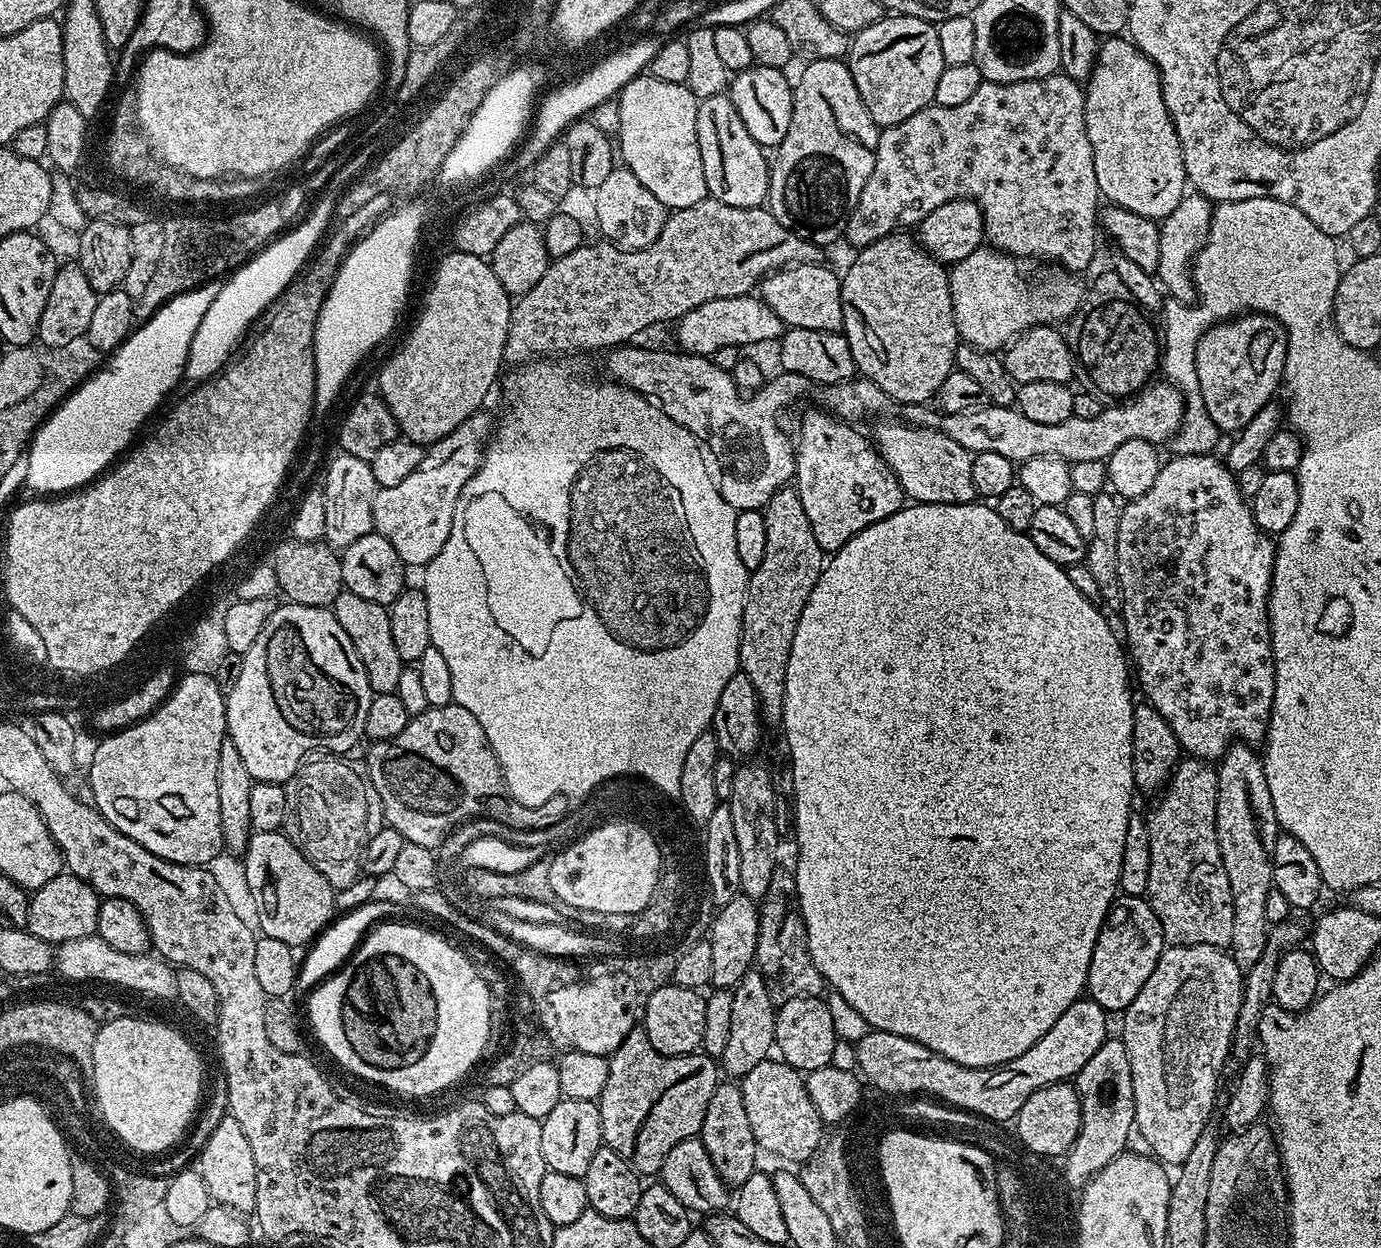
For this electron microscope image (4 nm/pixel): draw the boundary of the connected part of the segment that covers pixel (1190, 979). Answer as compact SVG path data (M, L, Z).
M1175 946L1165 947L1164 953L1158 958L1158 966L1154 966L1154 974L1146 978L1146 986L1138 990L1138 998L1130 1002L1130 1006L1124 1009L1122 1019L1124 1019L1124 1033L1122 1039L1126 1046L1126 1058L1130 1058L1130 1078L1134 1078L1134 1110L1136 1111L1135 1131L1140 1132L1142 1139L1148 1143L1147 1151L1155 1159L1165 1165L1179 1166L1186 1158L1190 1158L1190 1150L1194 1150L1194 1142L1202 1134L1202 1130L1209 1123L1212 1116L1212 1107L1216 1104L1216 1083L1220 1080L1220 1071L1224 1068L1224 1063L1229 1062L1230 1053L1233 1048L1233 1032L1236 1029L1236 1020L1239 1017L1240 1004L1243 1001L1243 990L1246 987L1245 973L1235 964L1234 958L1223 948L1214 946Z

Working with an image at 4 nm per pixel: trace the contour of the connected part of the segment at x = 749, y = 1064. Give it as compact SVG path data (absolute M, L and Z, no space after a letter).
M755 970L744 975L736 983L736 987L731 989L731 994L734 1014L730 1014L730 1038L726 1041L726 1050L722 1050L718 1060L725 1077L742 1078L747 1072L754 1070L758 1062L769 1059L776 1042L777 1009L770 994L766 994L766 982L762 982L759 972Z

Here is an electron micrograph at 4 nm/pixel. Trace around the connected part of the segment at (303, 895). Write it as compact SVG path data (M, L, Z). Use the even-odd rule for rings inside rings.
M253 831L248 839L248 846L242 854L242 859L244 859L244 884L248 887L250 895L260 896L260 901L256 904L257 910L265 911L264 921L260 924L261 929L259 928L263 935L278 938L278 942L286 942L294 950L300 950L300 947L303 949L311 945L316 937L332 923L334 913L337 911L337 889L332 888L330 882L326 882L323 874L288 841L283 831Z

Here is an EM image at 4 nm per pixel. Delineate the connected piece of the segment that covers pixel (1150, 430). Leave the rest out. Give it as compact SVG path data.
M1149 383L1123 402L1113 403L1116 404L1113 408L1101 407L1098 418L1078 418L1072 415L1066 422L1058 422L1058 426L1045 426L1042 422L1026 418L1026 414L1022 414L1015 406L1003 408L994 403L962 414L945 414L928 404L905 404L902 408L902 420L905 424L945 432L950 438L954 438L954 442L958 442L958 446L973 454L993 452L1002 454L1013 462L1038 458L1038 454L1054 454L1072 464L1107 461L1108 456L1114 454L1114 450L1118 450L1122 442L1130 442L1130 438L1142 438L1160 446L1163 445L1163 440L1171 441L1183 429L1186 423L1183 392L1174 384L1156 383Z

